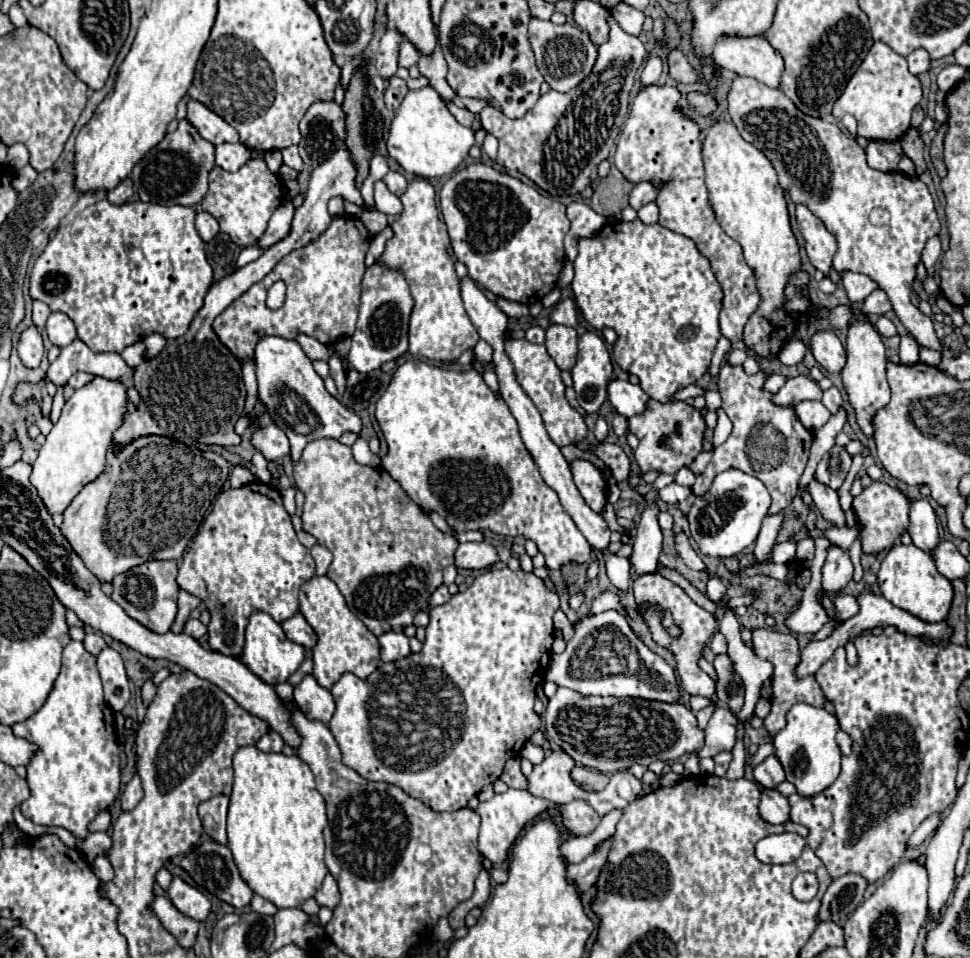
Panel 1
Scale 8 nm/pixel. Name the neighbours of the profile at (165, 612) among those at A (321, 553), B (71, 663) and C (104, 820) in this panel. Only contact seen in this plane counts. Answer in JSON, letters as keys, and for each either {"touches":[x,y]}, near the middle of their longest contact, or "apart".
{"A":"apart","B":"apart","C":"apart"}

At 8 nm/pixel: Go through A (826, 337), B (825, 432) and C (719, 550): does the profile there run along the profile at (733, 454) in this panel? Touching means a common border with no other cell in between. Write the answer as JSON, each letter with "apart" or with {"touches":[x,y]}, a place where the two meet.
{"A":"apart","B":{"touches":[804,469]},"C":{"touches":[748,474]}}

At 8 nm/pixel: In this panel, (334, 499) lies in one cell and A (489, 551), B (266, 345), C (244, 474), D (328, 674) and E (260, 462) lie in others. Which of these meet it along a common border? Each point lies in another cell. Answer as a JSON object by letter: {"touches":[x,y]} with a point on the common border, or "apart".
{"A":{"touches":[454,553]},"B":{"touches":[310,442]},"C":"apart","D":{"touches":[349,608]},"E":"apart"}

